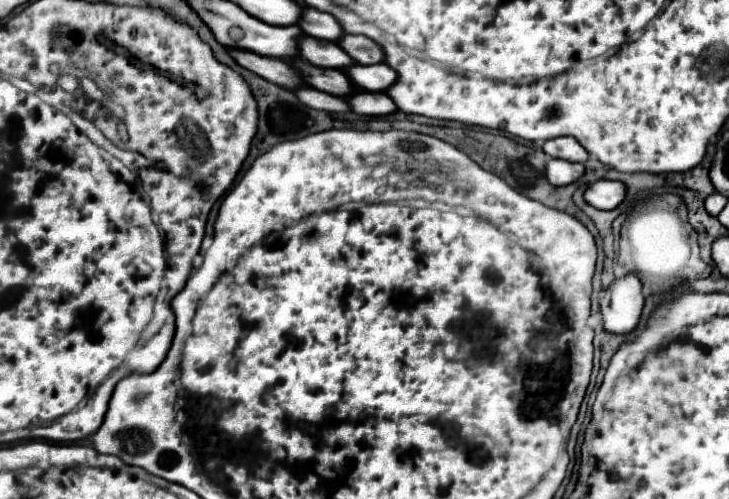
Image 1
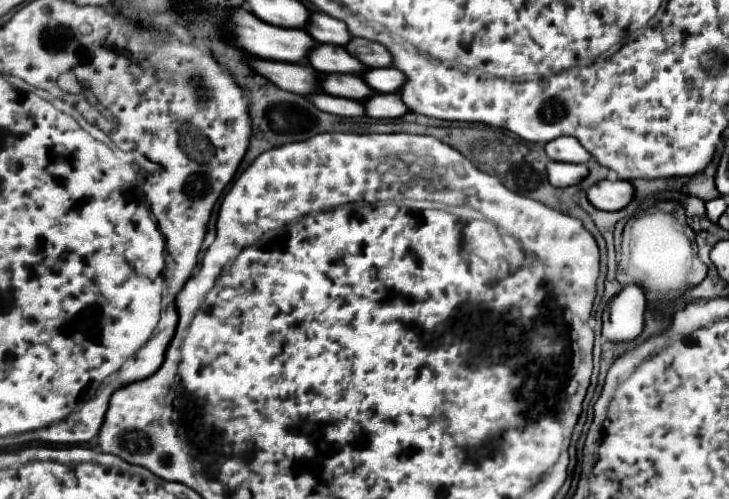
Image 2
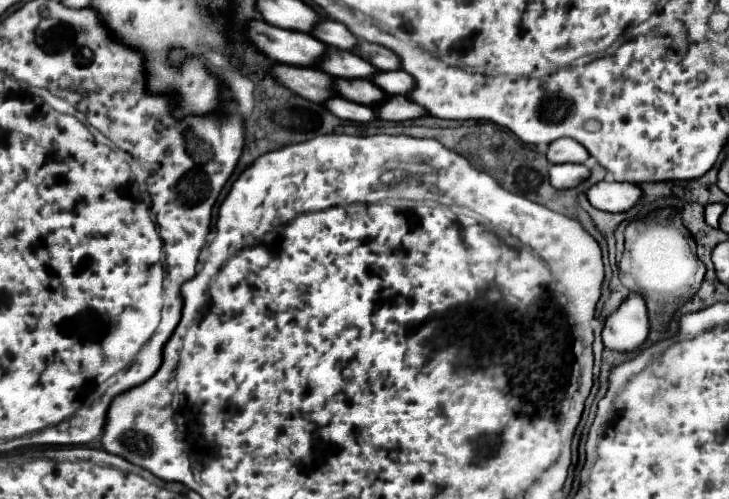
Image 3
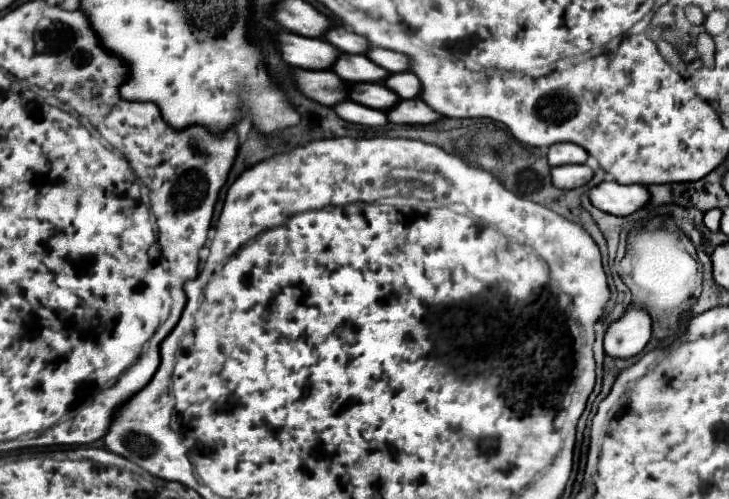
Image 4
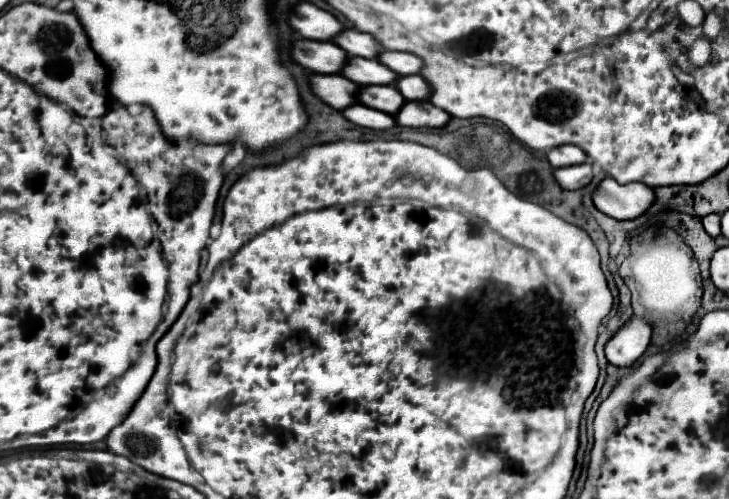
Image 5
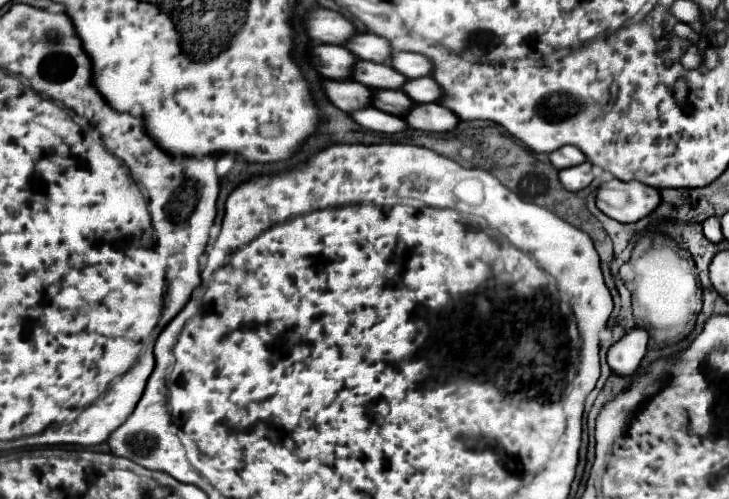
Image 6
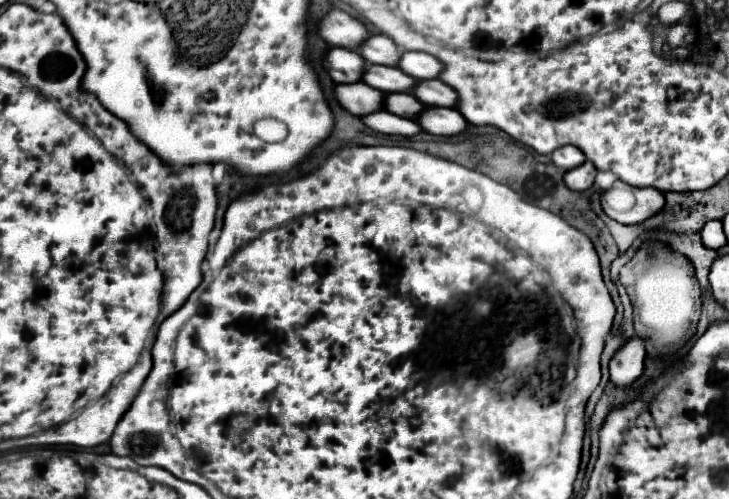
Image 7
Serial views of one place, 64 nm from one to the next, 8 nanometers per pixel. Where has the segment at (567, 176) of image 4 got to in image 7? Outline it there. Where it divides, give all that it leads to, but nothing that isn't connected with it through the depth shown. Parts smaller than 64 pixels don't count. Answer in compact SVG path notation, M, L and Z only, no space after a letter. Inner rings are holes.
M588 160L582 166L576 166L568 172L564 172L564 182L570 190L580 190L580 192L588 190L592 186L594 178L596 178L596 168Z

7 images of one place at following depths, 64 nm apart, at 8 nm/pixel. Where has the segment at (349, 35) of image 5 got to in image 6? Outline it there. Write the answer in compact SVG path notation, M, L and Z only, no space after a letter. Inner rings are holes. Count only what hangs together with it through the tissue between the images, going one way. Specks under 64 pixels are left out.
M358 32L354 34L352 38L348 38L348 42L344 44L356 58L362 58L362 60L372 60L372 62L388 62L390 54L392 54L392 48L390 44L376 36L376 34L370 34L370 32Z

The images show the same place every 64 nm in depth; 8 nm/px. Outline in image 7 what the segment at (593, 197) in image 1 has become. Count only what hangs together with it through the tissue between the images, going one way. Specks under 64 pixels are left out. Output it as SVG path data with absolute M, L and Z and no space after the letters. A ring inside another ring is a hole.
M616 180L612 184L610 190L604 190L602 196L600 196L600 204L602 204L602 210L616 222L620 224L640 224L644 222L646 218L654 216L660 212L660 208L664 208L664 194L656 188L636 188L636 186L630 186L622 180Z

